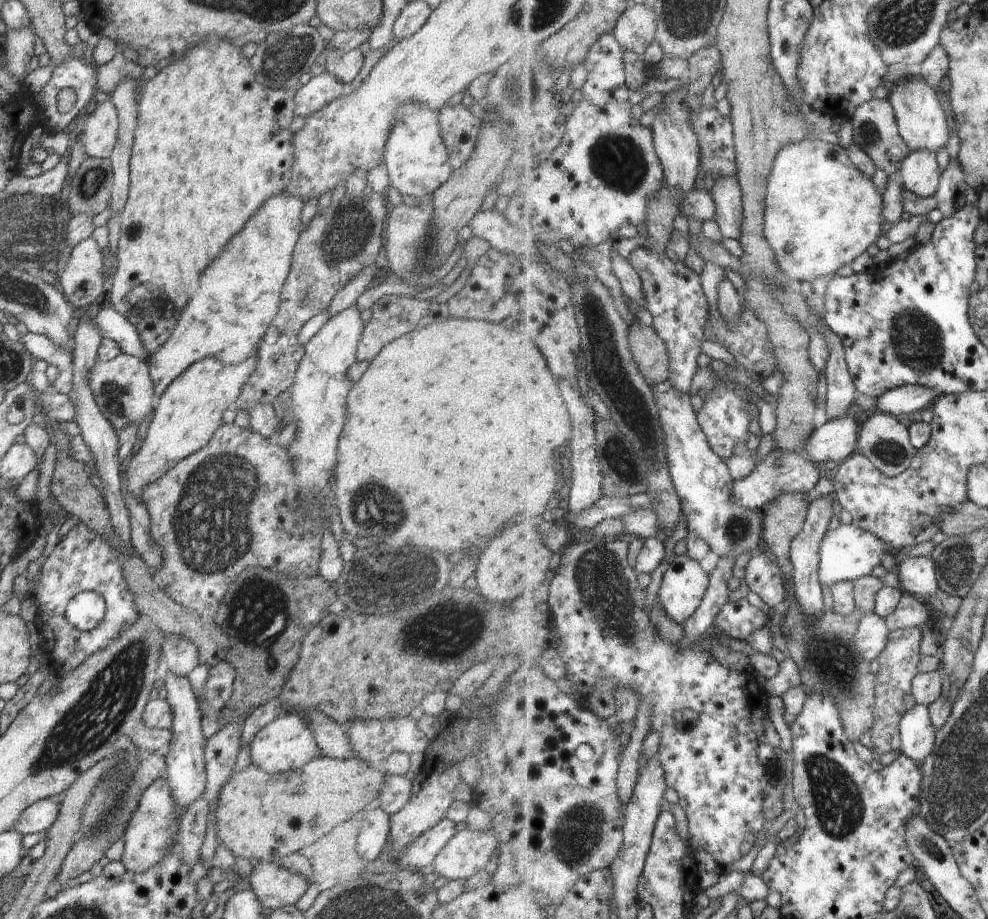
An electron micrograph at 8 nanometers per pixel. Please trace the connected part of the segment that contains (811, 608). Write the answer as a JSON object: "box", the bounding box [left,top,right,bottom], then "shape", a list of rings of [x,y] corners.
{"box":[791,493,839,619],"shape":[[[834,493],[821,495],[813,500],[804,530],[796,537],[791,548],[791,555],[795,564],[795,592],[799,598],[799,603],[804,607],[809,617],[813,619],[817,619],[827,610],[820,574],[821,550],[824,539],[829,533],[828,528],[830,528],[834,514],[839,515],[839,504]]]}

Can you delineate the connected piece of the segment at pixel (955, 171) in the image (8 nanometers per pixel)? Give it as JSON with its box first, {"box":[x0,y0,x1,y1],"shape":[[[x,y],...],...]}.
{"box":[935,158,967,218],"shape":[[[959,158],[952,160],[943,172],[939,191],[935,194],[939,198],[939,209],[945,218],[954,216],[966,205],[967,172]]]}

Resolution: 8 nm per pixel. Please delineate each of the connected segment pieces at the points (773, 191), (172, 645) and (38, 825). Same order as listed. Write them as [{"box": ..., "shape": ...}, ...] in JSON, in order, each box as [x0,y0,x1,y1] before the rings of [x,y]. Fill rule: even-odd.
[{"box":[767,139,885,284],"shape":[[[808,139],[786,147],[775,160],[767,192],[767,237],[779,254],[783,272],[795,284],[834,275],[842,266],[852,264],[866,254],[870,246],[884,236],[885,193],[882,194],[871,176],[852,160],[849,149],[822,139]]]},{"box":[162,633,199,677],"shape":[[[176,633],[164,634],[162,658],[168,670],[179,677],[186,677],[199,665],[199,652],[196,645],[184,635]]]},{"box":[13,796,60,836],"shape":[[[54,796],[31,804],[19,816],[13,830],[22,836],[34,832],[47,832],[59,815],[60,797]]]}]

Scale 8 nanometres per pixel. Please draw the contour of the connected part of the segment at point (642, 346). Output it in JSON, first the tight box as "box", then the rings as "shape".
{"box":[631,322,671,388],"shape":[[[641,322],[631,325],[631,345],[640,368],[654,388],[671,378],[671,352],[667,340],[655,326]]]}

